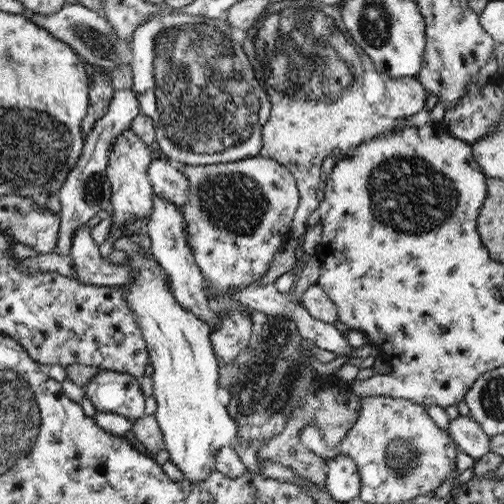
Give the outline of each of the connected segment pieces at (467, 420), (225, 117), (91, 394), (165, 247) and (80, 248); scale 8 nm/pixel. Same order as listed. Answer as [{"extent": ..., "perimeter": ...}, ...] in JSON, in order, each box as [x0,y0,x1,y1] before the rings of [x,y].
[{"extent":[448,415,491,459],"perimeter":[[[458,415],[449,420],[448,432],[456,446],[468,456],[479,459],[490,453],[491,437],[469,415]]]},{"extent":[131,13,272,166],"perimeter":[[[170,13],[167,14],[151,14],[151,18],[145,20],[131,36],[131,44],[133,52],[133,62],[131,63],[133,76],[133,90],[135,90],[139,102],[139,114],[149,116],[155,126],[155,151],[157,154],[169,159],[176,165],[189,164],[190,166],[222,164],[247,159],[256,155],[263,154],[263,126],[270,119],[272,106],[270,100],[266,96],[266,92],[262,90],[262,86],[256,82],[254,70],[250,64],[249,58],[243,49],[243,42],[246,31],[232,28],[231,24],[225,19],[225,15],[221,19],[212,19],[210,21],[199,21],[192,14]]]},{"extent":[85,369,145,421],"perimeter":[[[101,369],[85,387],[85,396],[88,397],[96,410],[100,412],[118,414],[134,421],[145,416],[144,397],[140,390],[139,378],[123,372]]]},{"extent":[144,196,221,334],"perimeter":[[[154,196],[154,199],[155,211],[151,213],[150,221],[144,230],[151,241],[152,257],[163,266],[175,299],[188,312],[195,313],[197,317],[210,324],[212,334],[214,334],[220,328],[221,319],[208,307],[204,285],[205,276],[201,274],[200,268],[194,262],[192,248],[187,241],[188,233],[184,230],[184,215],[180,212],[178,205],[170,204],[168,200],[160,196]]]},{"extent":[70,225,133,285],"perimeter":[[[84,225],[74,232],[74,241],[70,251],[74,275],[81,283],[95,285],[129,284],[133,280],[132,270],[128,266],[109,264],[102,258],[98,245],[92,239],[91,229]]]}]

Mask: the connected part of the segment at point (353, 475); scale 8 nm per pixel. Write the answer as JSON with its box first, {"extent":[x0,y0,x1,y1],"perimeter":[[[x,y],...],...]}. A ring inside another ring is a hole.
{"extent":[327,455,362,503],"perimeter":[[[338,455],[328,461],[327,487],[331,497],[339,503],[350,502],[362,494],[362,474],[352,457]]]}

